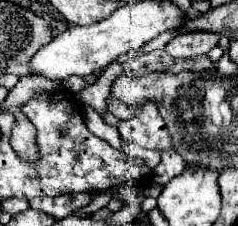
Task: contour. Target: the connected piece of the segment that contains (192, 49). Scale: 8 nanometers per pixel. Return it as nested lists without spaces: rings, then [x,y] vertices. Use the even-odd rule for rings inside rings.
[[[187,32],[183,36],[173,38],[165,50],[173,58],[195,58],[207,54],[211,48],[215,48],[219,42],[219,34],[207,34],[207,32]]]

